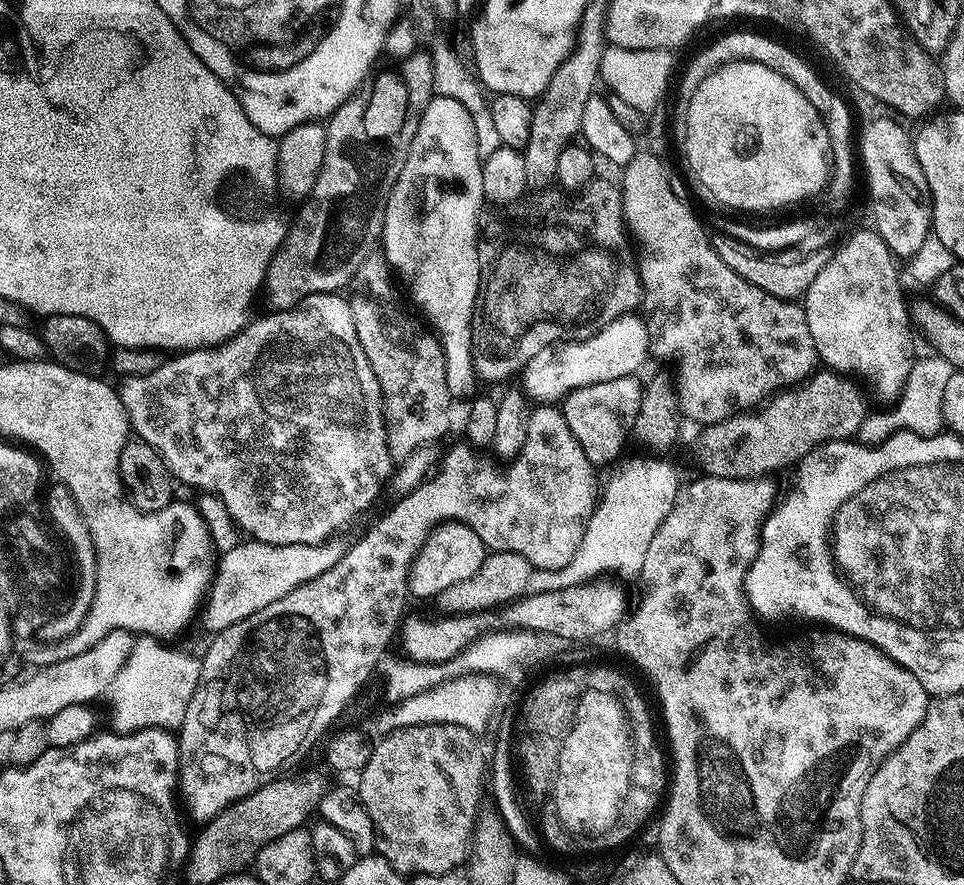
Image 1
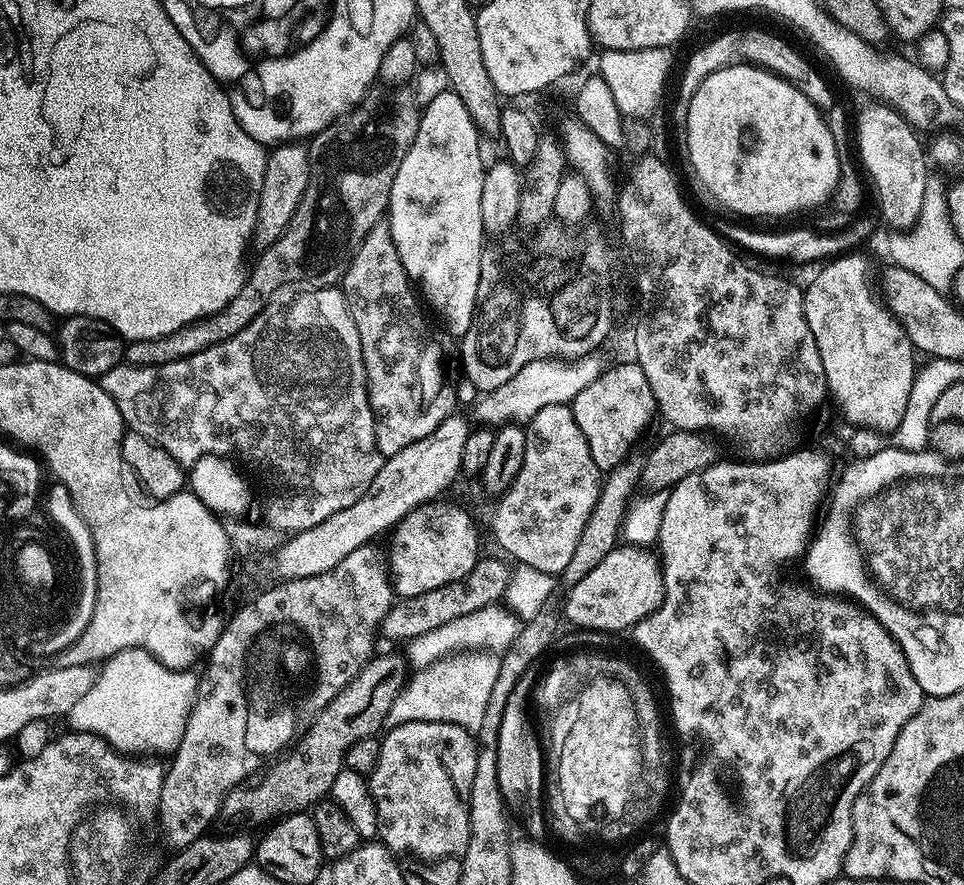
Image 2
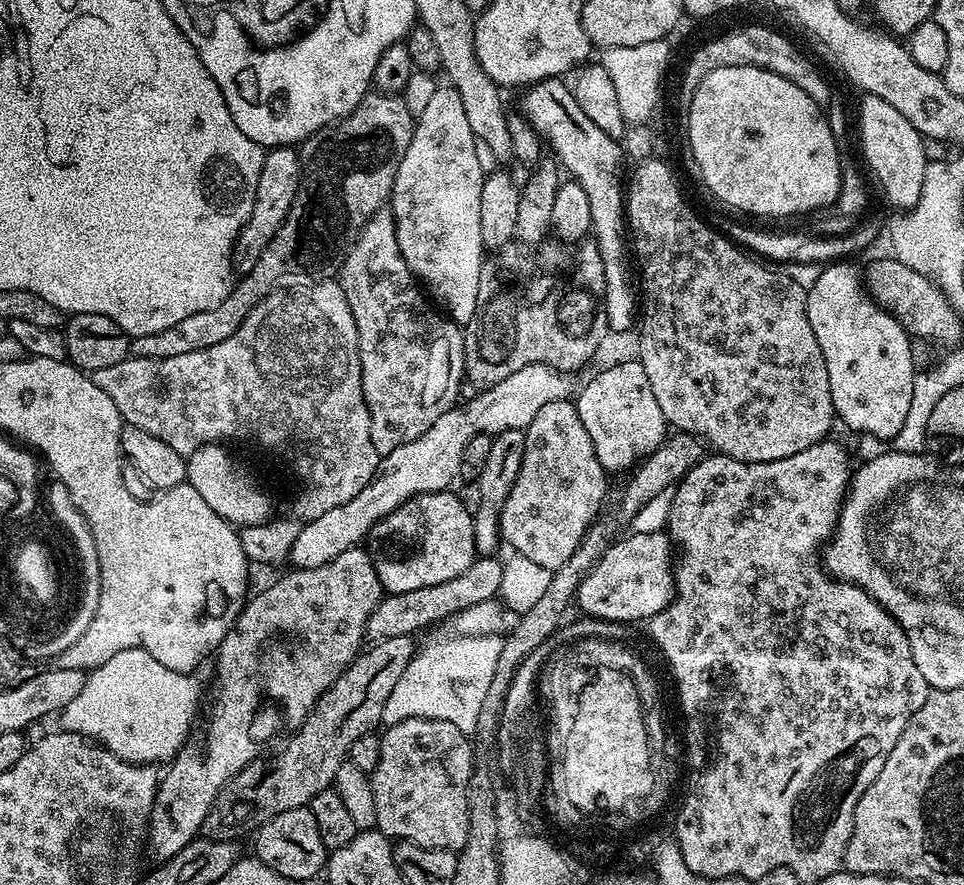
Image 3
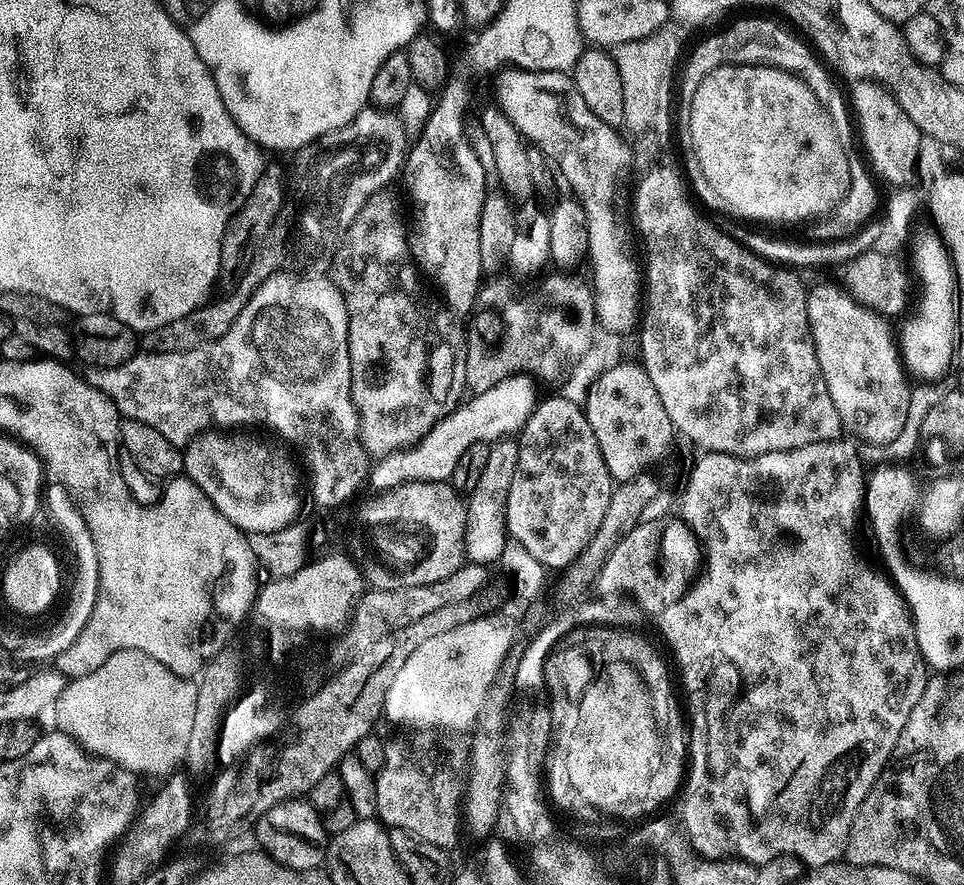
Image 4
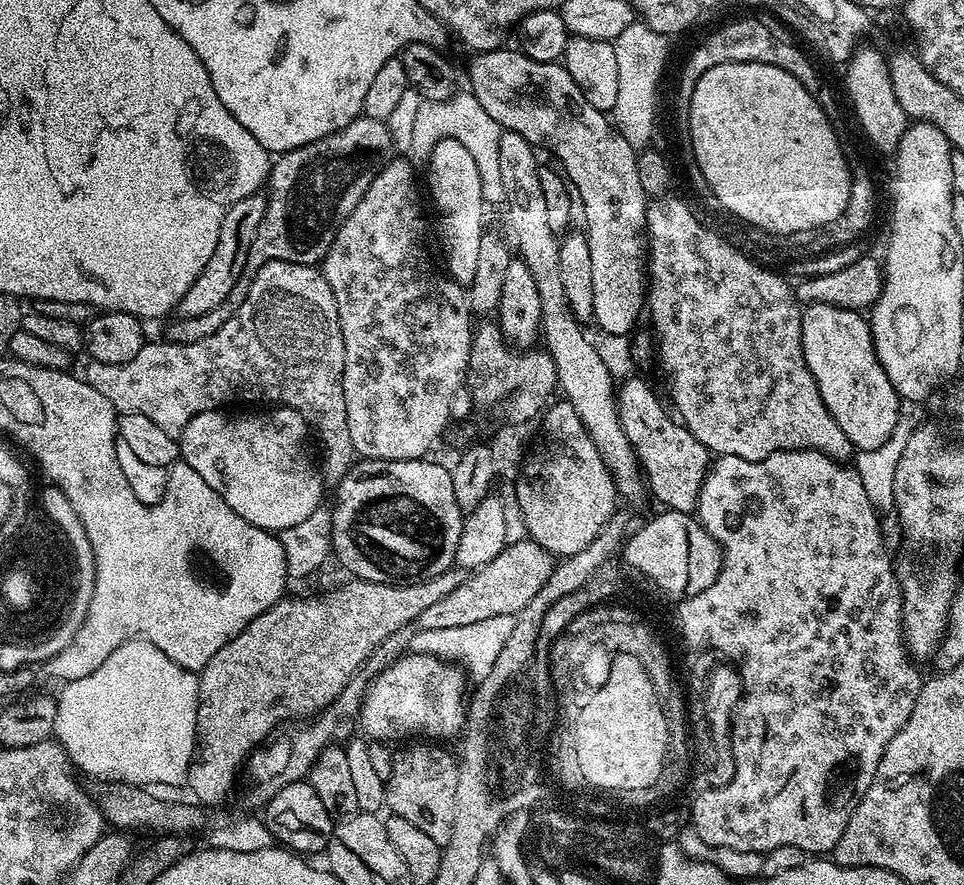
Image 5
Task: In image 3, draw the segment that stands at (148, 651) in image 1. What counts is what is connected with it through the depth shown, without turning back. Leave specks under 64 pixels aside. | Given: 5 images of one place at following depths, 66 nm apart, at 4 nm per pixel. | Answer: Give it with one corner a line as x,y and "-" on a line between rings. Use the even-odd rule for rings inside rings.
131,648
122,650
110,658
100,668
93,668
85,679
82,690
62,709
63,727
69,732
79,732
89,741
103,746
120,760
129,764
160,766
171,761
185,747
188,731
192,728
192,719
196,716
196,703
200,700
200,684
195,675
186,672
175,672
146,650

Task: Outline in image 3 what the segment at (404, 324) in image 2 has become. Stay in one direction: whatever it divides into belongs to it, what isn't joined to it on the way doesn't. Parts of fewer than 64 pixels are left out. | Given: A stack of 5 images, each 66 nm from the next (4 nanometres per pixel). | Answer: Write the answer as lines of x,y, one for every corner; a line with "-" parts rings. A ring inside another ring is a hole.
391,211
375,212
363,223
352,249
343,253
344,265
340,268
338,283
342,294
346,294
346,302
350,306
350,314
356,327
358,379
370,416
370,438
376,452
387,454
390,450
406,442
414,442
422,434
426,434
426,430
430,430
430,426
434,426
434,422
438,422
442,414
457,407
462,396
462,385
466,380
464,333
461,325
439,311
436,313
428,305
429,297
422,291
416,277
406,266
406,258
402,258
400,253
396,220

